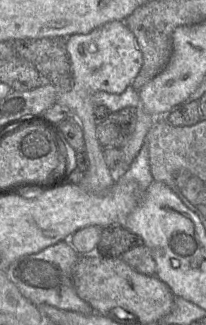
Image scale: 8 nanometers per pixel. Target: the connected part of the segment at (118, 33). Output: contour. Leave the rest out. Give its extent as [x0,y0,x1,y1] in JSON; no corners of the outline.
[55,21,143,193]

